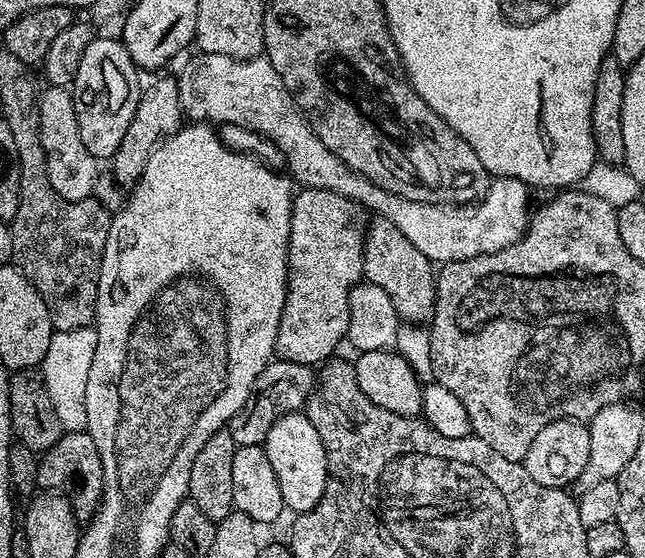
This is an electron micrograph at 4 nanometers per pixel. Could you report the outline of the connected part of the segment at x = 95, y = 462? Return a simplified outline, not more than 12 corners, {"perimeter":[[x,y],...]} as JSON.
{"perimeter":[[88,431],[65,432],[39,461],[39,487],[65,496],[77,520],[104,497]]}

